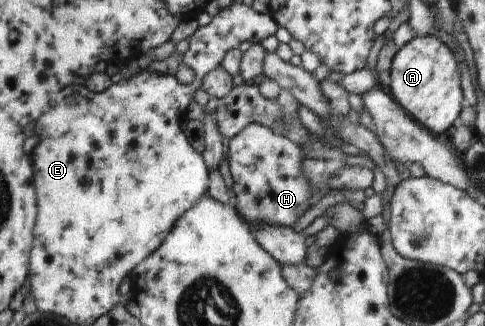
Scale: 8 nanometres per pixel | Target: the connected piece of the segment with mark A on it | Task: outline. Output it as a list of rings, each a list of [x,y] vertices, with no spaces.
[[[434,35],[414,37],[400,47],[389,68],[389,86],[394,100],[413,116],[414,121],[435,136],[450,132],[466,103],[460,89],[461,71],[455,55],[444,41]]]

